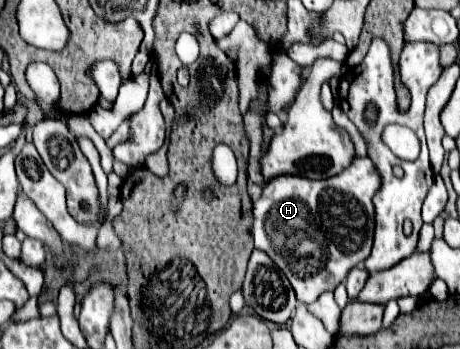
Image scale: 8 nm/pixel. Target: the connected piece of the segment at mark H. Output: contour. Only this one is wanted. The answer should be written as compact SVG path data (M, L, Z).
M355 157L351 167L323 181L279 175L263 187L261 197L253 202L254 248L267 253L285 273L299 301L309 305L323 291L333 291L355 265L367 259L375 229L371 197L377 189L379 175L369 157Z

